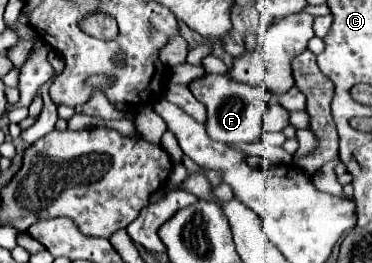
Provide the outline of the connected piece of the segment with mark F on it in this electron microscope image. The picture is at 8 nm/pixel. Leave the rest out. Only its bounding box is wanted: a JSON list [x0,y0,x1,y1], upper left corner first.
[189,74,271,144]

